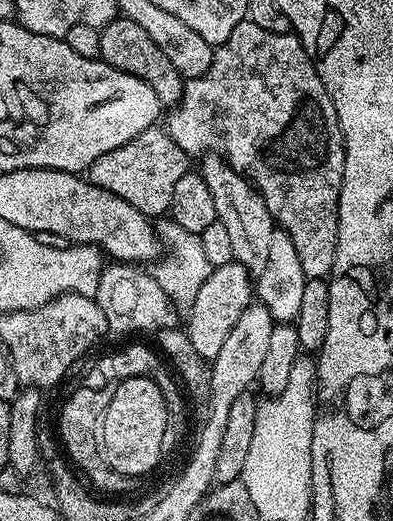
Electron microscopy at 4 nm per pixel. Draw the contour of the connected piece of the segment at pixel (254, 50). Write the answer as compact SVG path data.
M243 19L240 25L236 25L236 29L232 29L232 37L228 37L226 43L219 43L214 47L212 65L208 69L208 73L183 82L182 96L173 107L169 108L165 119L164 129L172 137L172 141L176 141L176 145L180 145L180 149L184 149L186 156L201 157L207 153L221 153L233 171L240 172L246 179L253 182L254 186L258 188L258 192L261 193L264 205L268 207L268 213L273 217L275 224L281 230L286 231L288 237L292 237L292 245L296 245L296 254L300 257L300 265L304 265L307 279L326 279L329 276L332 265L336 261L338 202L344 181L346 143L342 139L342 130L339 127L342 115L336 114L334 98L330 96L328 89L324 89L324 81L320 81L314 68L314 62L310 60L310 55L298 40L297 35L293 33L268 33L268 29L260 29L260 25L256 25L252 20Z

